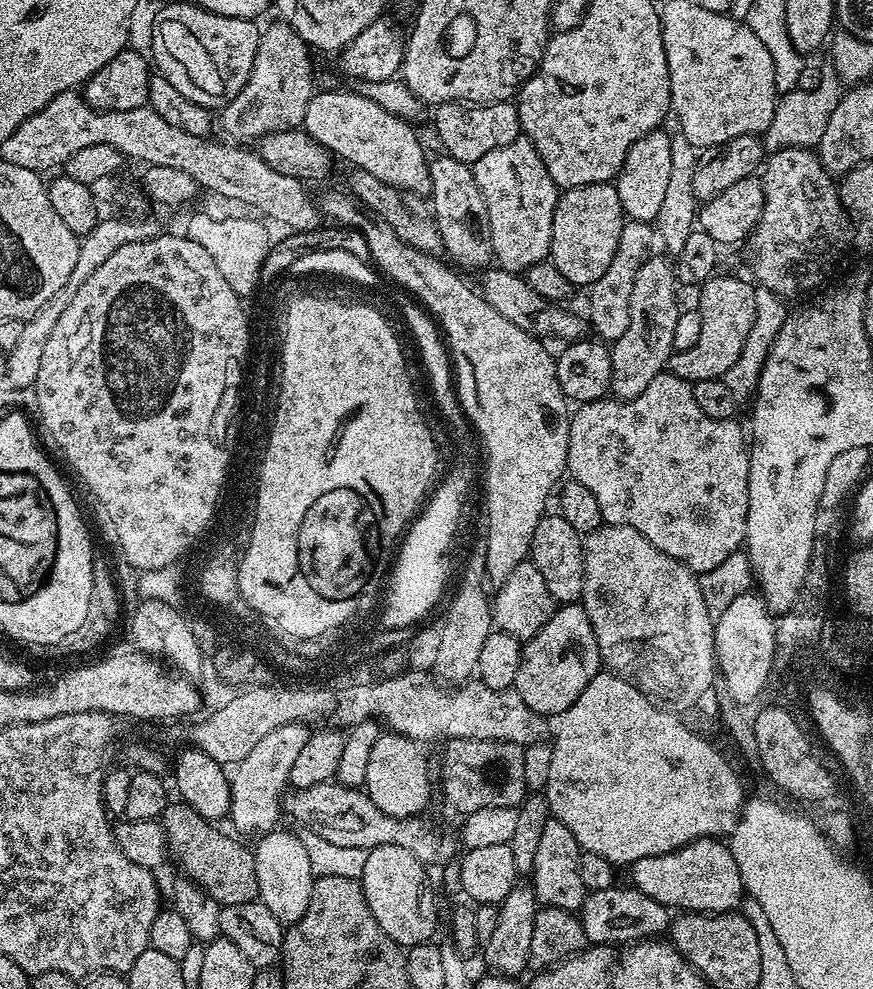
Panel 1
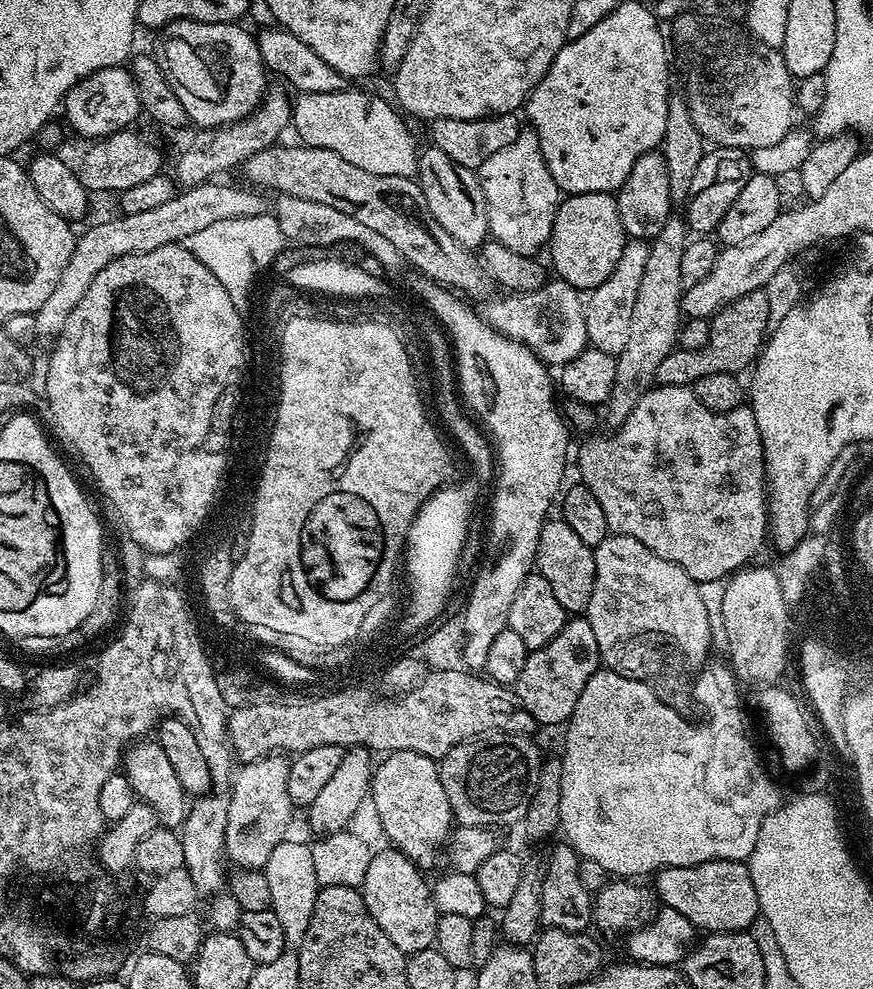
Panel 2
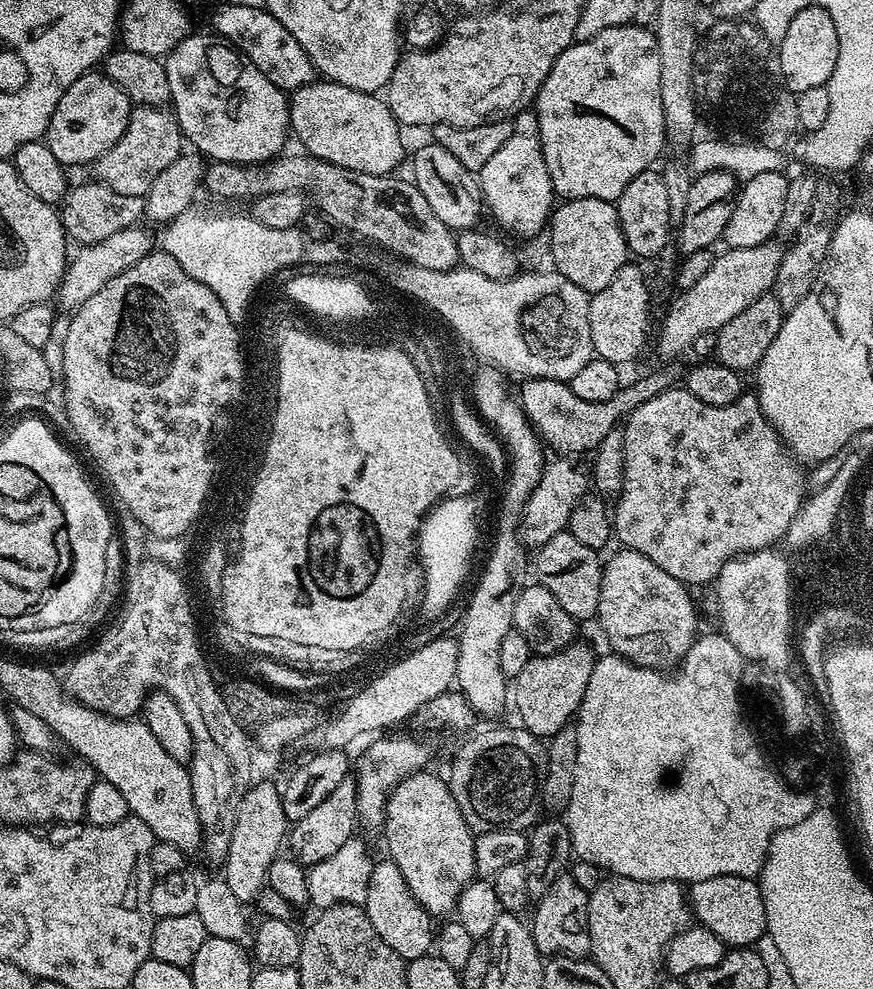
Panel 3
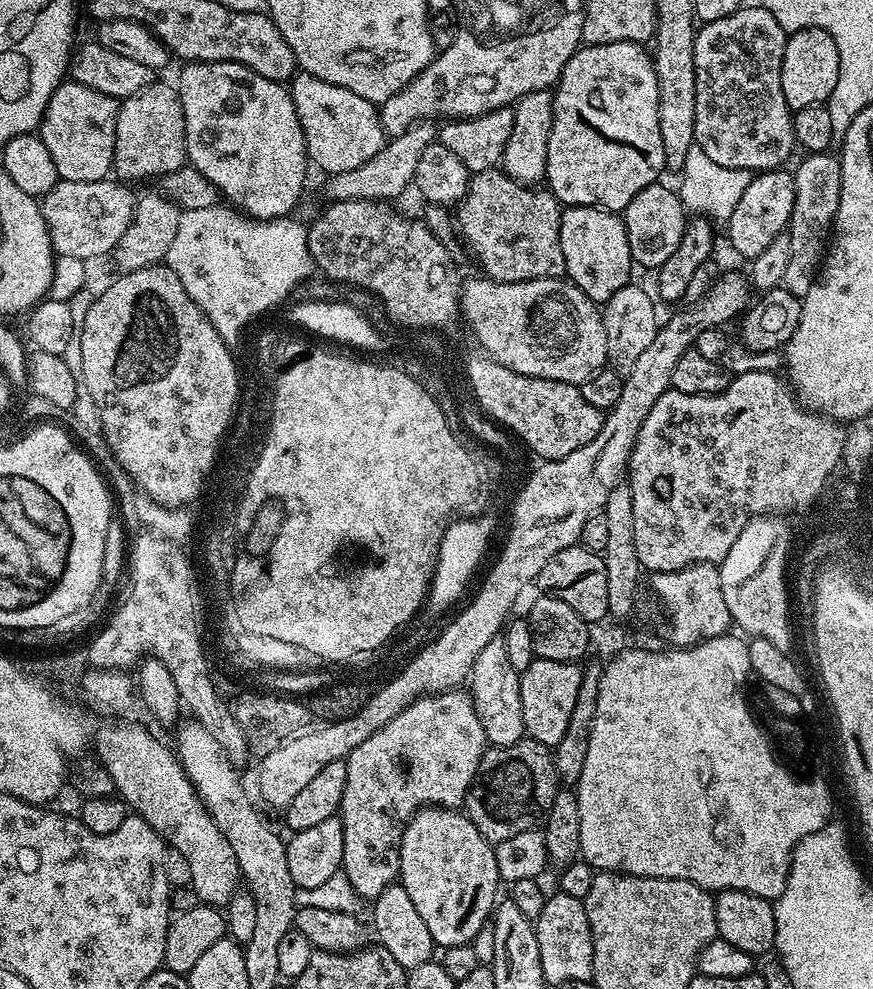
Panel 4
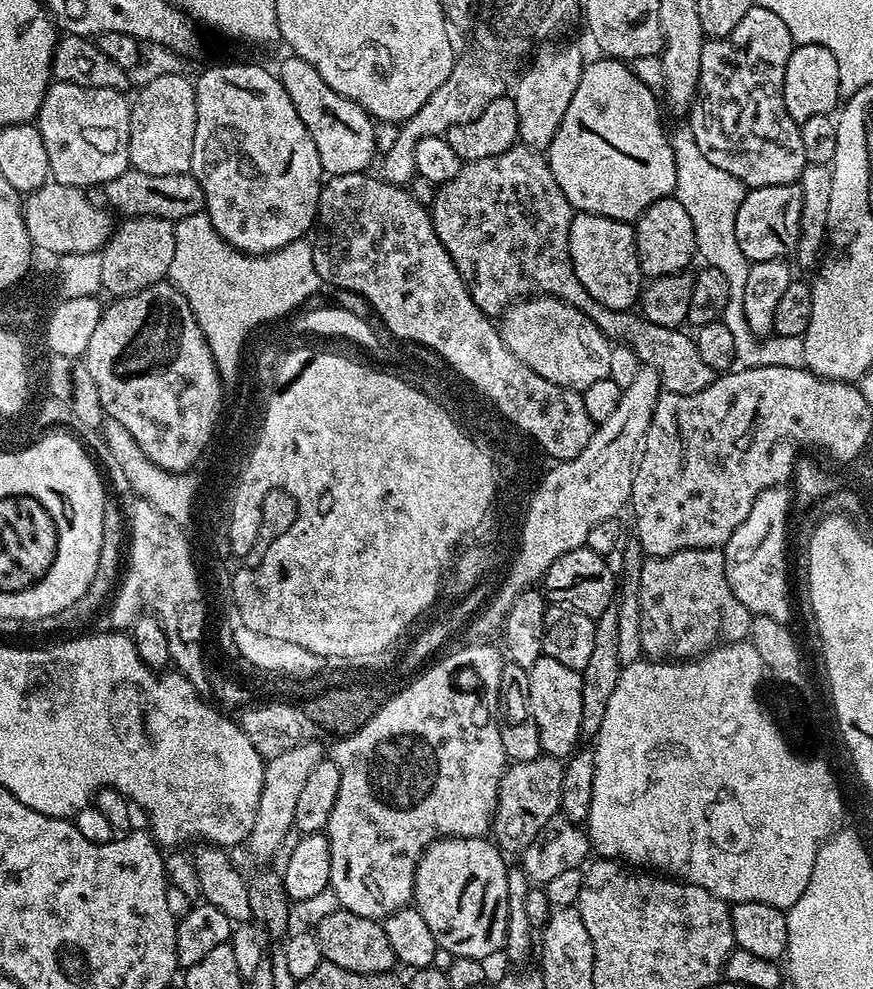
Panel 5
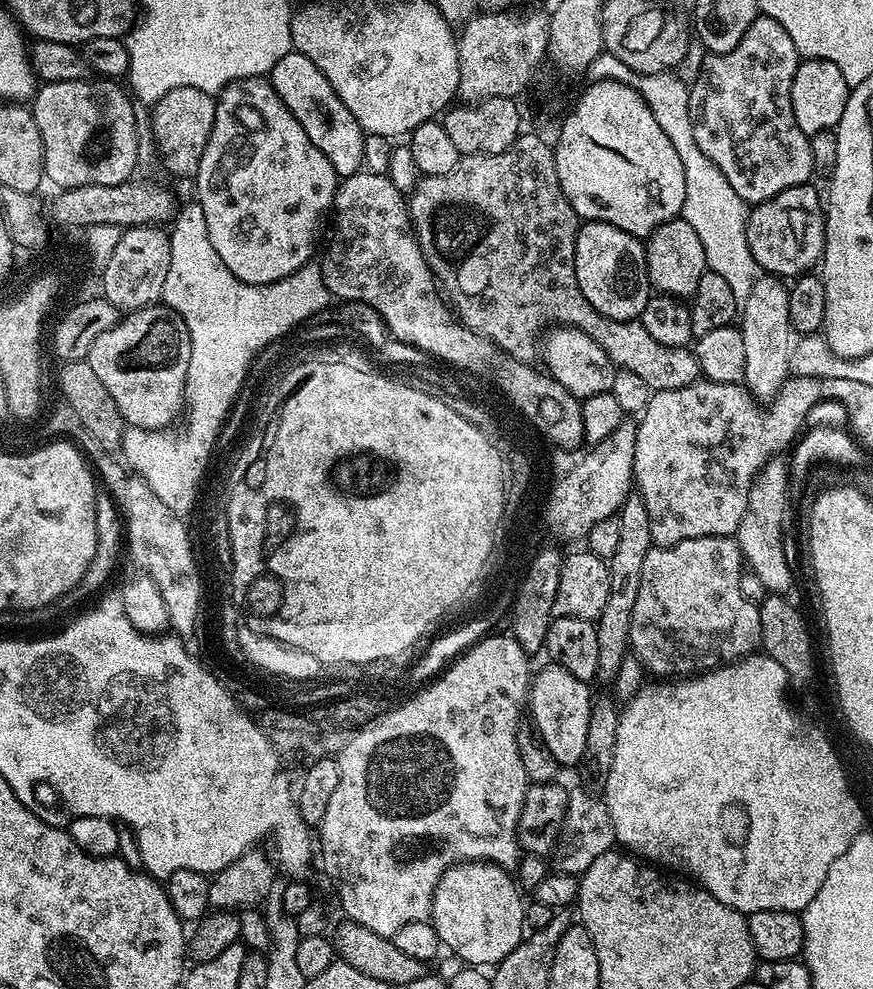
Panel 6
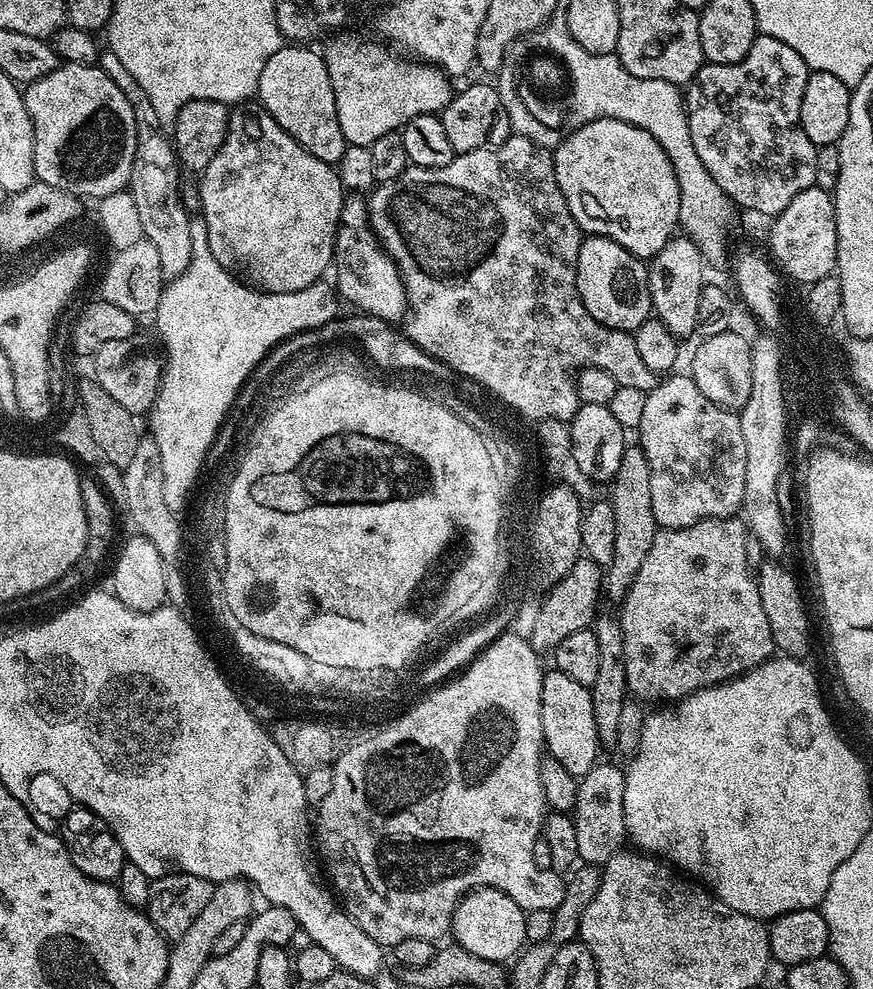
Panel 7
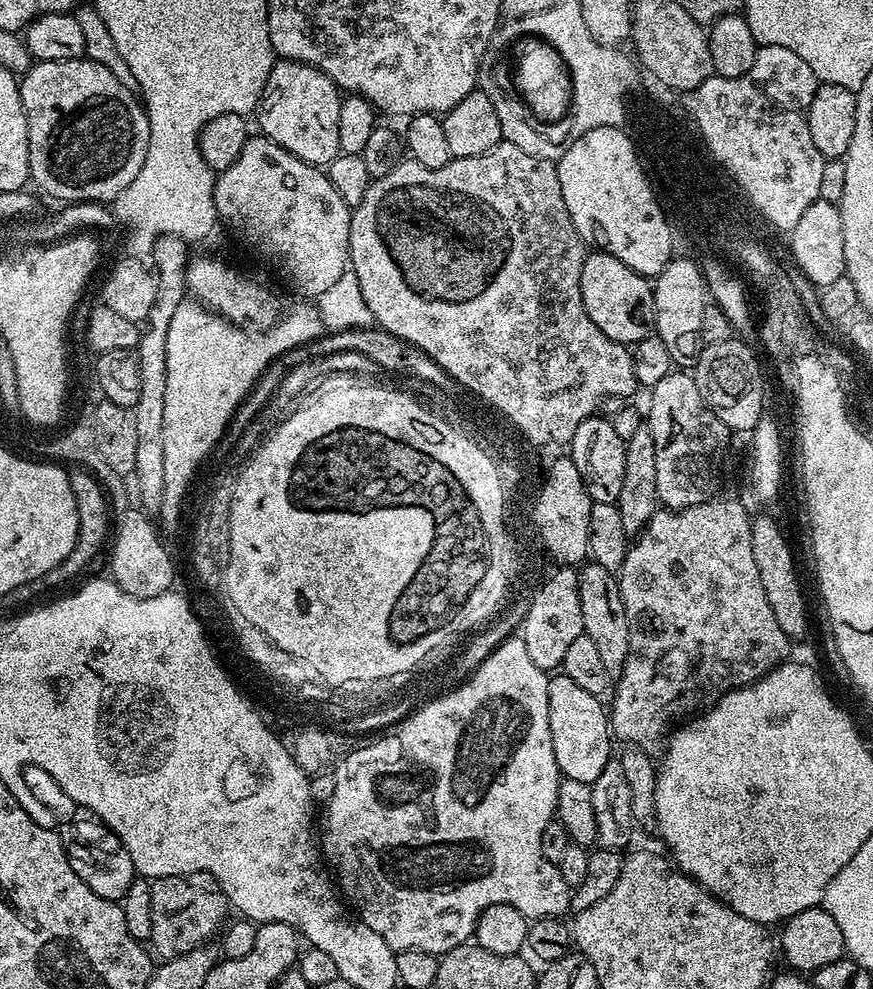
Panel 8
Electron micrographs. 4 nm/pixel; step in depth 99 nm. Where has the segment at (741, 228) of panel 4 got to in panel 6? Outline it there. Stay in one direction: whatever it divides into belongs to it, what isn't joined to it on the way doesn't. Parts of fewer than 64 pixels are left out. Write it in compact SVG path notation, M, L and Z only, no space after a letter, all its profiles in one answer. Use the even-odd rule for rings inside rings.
M806 183L782 190L782 194L755 205L749 211L746 238L757 269L779 278L795 278L821 263L826 208L821 193L819 196L812 187L811 183Z

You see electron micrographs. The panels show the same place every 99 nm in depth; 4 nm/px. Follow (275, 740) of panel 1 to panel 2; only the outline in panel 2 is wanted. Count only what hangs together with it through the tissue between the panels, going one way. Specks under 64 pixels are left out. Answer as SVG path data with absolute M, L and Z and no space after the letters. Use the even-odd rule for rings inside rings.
M273 754L270 756L264 756L260 760L253 760L245 763L243 765L244 769L242 769L241 772L239 769L239 771L235 773L234 779L230 785L230 795L228 796L228 821L226 822L224 851L228 858L229 856L232 858L234 862L233 865L235 865L236 868L255 868L257 870L263 869L267 860L273 853L274 848L278 846L279 843L284 842L286 837L289 835L287 832L288 827L292 824L292 811L294 811L294 805L292 799L290 798L290 794L288 793L288 765L289 761L285 759L283 755Z

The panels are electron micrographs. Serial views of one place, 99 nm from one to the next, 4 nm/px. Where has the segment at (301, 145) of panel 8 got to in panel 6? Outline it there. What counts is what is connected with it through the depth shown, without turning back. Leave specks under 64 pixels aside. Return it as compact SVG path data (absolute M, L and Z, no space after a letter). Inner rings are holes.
M293 50L278 58L270 73L270 83L278 98L282 98L286 110L290 110L302 130L306 130L306 138L310 138L310 142L314 142L314 146L318 146L318 150L330 158L330 166L334 166L337 177L352 176L361 171L366 134L358 126L354 114L346 110L342 98L334 94L330 82L326 82L318 66L314 66L306 54Z

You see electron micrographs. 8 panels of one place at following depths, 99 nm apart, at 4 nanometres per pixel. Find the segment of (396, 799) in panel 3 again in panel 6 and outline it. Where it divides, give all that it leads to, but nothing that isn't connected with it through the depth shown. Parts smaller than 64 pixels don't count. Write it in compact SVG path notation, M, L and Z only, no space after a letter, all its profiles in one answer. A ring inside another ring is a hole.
M469 860L447 868L434 890L430 922L438 934L441 945L468 966L495 966L510 950L520 945L526 935L526 904L520 901L522 895L517 881L508 877L504 868L491 860Z

